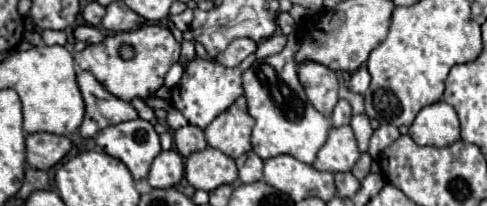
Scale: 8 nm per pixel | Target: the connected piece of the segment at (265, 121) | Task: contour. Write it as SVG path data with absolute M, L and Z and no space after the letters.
M289 34L283 52L263 60L255 60L255 64L243 74L243 90L249 106L249 116L255 118L251 138L253 152L263 160L289 154L305 164L311 164L329 134L327 118L313 108L297 78L297 64L293 60L297 48L299 40L295 38L295 34Z

